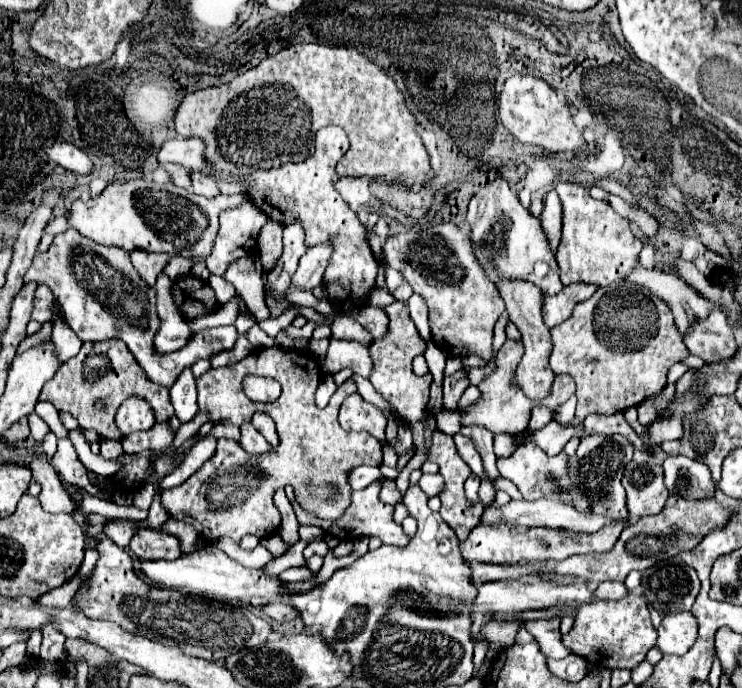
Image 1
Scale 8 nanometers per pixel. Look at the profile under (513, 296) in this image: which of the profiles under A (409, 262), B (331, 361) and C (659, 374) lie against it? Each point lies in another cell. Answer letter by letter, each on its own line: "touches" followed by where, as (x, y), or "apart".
A: touches (499, 294)
B: apart
C: touches (550, 353)

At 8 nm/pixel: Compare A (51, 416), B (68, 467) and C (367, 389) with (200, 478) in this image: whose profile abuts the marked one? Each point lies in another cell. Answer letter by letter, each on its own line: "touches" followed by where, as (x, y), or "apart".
A: apart
B: apart
C: touches (355, 384)

